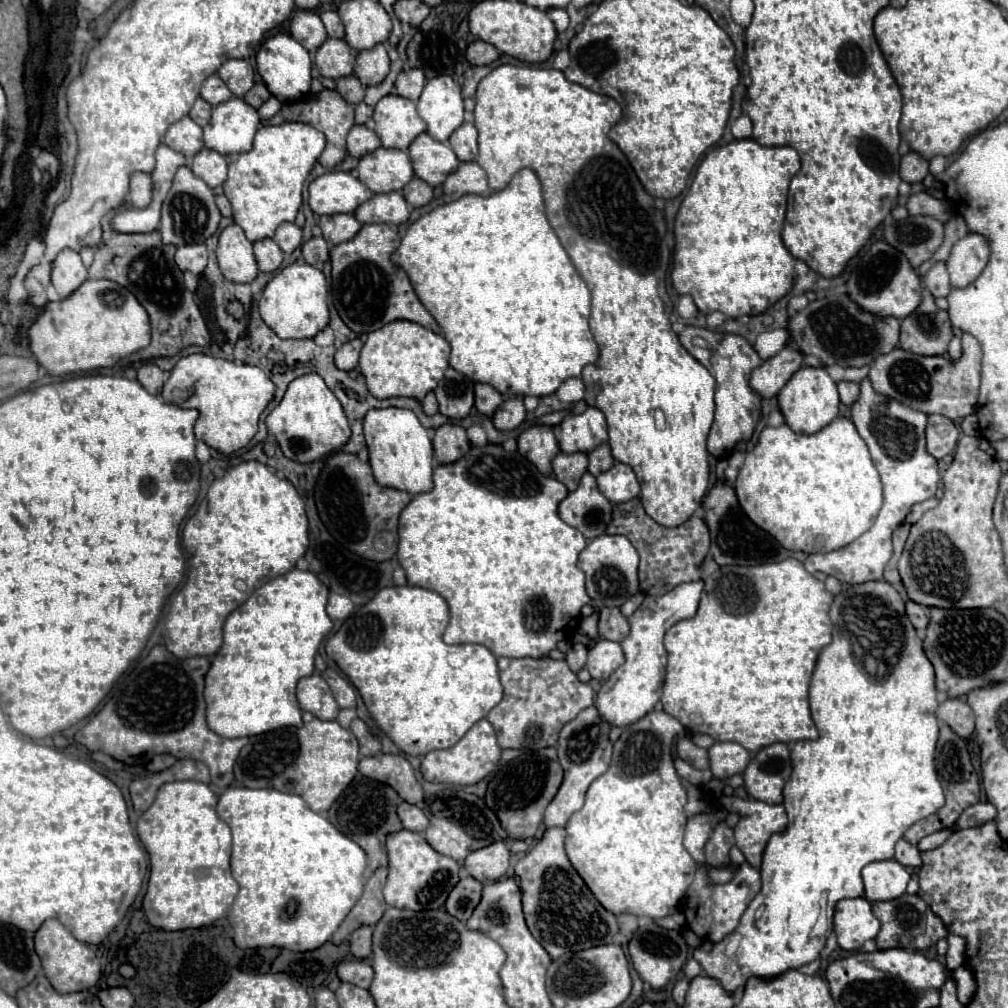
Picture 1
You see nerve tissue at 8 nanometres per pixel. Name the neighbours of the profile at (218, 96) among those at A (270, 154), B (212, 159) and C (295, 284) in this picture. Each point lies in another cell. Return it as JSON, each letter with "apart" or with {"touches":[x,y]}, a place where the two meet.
{"A":"apart","B":"apart","C":"apart"}

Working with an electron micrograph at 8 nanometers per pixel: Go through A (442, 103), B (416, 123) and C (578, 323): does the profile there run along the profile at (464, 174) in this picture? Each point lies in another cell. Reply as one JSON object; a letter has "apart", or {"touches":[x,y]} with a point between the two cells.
{"A":"apart","B":"apart","C":{"touches":[469,193]}}

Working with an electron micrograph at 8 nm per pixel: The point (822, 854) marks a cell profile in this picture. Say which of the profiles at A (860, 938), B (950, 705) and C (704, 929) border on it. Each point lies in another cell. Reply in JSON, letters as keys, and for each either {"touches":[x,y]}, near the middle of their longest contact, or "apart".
{"A":{"touches":[842,899]},"B":{"touches":[936,715]},"C":{"touches":[744,910]}}

